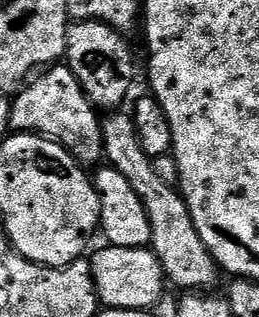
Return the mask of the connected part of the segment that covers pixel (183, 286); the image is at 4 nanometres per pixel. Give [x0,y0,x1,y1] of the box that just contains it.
[102,112,220,292]

